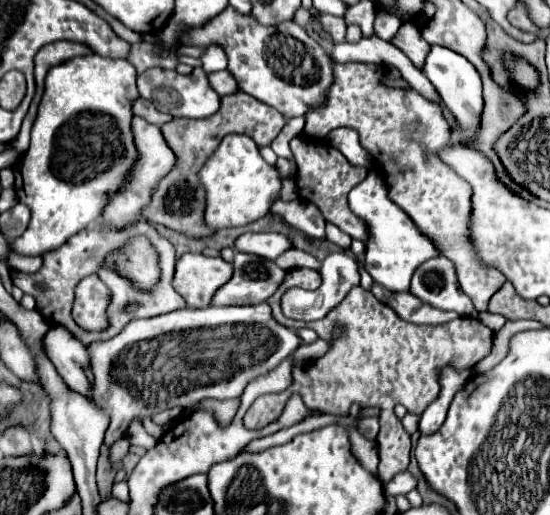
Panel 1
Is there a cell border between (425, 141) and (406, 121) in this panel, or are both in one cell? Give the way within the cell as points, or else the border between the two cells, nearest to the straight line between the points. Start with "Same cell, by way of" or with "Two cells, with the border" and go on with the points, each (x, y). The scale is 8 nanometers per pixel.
Same cell, by way of (412, 134)

